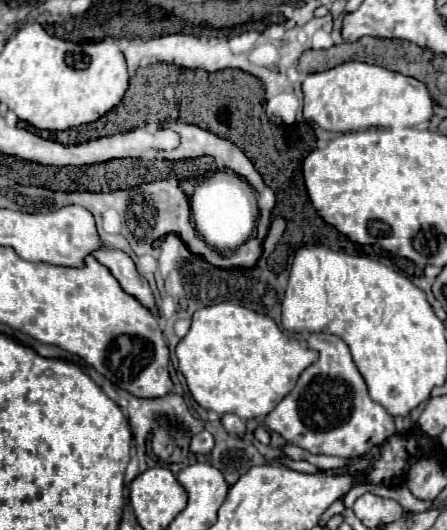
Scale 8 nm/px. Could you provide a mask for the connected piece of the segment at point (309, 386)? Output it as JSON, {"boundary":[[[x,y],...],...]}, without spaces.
{"boundary":[[[314,332],[308,346],[318,350],[320,358],[300,374],[294,390],[264,418],[266,426],[312,454],[340,458],[360,456],[392,436],[396,432],[394,416],[370,398],[346,342],[334,334]]]}

